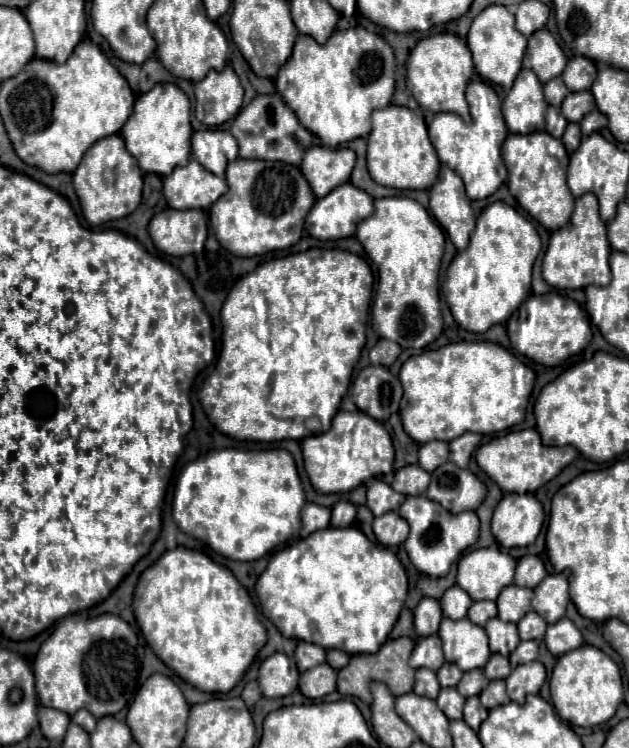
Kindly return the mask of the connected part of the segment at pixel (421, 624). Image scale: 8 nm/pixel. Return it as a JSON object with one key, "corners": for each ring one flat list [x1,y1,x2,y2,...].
{"corners":[[423,598,415,608,415,632,417,636,433,636,441,624,441,606,435,598]]}

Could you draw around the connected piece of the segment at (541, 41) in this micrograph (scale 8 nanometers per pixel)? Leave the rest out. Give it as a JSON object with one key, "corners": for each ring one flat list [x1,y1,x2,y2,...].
{"corners":[[547,28,537,30,535,34,529,36,527,52,523,56,523,66,533,70,543,84,549,82,551,78,561,76,561,72,565,70,565,64,567,64,567,58]]}

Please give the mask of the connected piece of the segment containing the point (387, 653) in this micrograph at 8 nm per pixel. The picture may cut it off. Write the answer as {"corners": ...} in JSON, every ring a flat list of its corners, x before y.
{"corners":[[397,638,397,640,387,640,379,652,375,654,357,654,351,656,349,664,339,670,337,674,337,690,343,696,357,696,365,704,371,704,371,682,383,682,393,696,401,696,413,690,413,676,415,670,409,666,409,656,413,650,415,642,411,638]]}

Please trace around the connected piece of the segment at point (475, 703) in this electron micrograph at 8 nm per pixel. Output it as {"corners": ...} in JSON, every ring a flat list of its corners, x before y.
{"corners":[[473,696,473,698,467,698,467,702,465,702,465,710,463,710,463,720,477,732,479,730,479,726,481,726,481,722,487,718,487,710,481,706,481,702,479,702,479,698,477,696]]}

